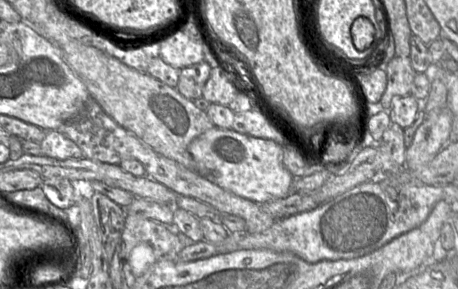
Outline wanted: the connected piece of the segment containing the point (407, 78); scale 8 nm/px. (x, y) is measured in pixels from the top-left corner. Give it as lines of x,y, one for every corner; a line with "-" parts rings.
394,56
385,68
387,84
379,105
384,111
390,111
394,96
411,95
415,71
411,66
409,57

